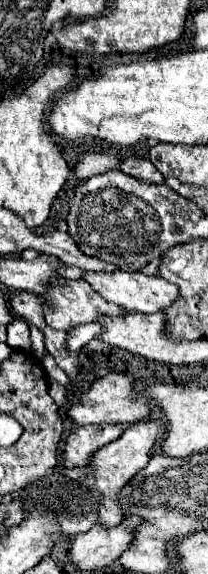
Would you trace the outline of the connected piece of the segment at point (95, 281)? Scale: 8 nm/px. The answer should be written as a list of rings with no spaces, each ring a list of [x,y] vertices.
[[[113,270],[113,272],[85,272],[83,280],[87,280],[95,292],[99,292],[105,300],[121,306],[127,312],[157,312],[173,304],[173,300],[179,296],[179,288],[171,282],[165,282],[159,276],[147,276],[143,272],[125,272],[125,270]]]

